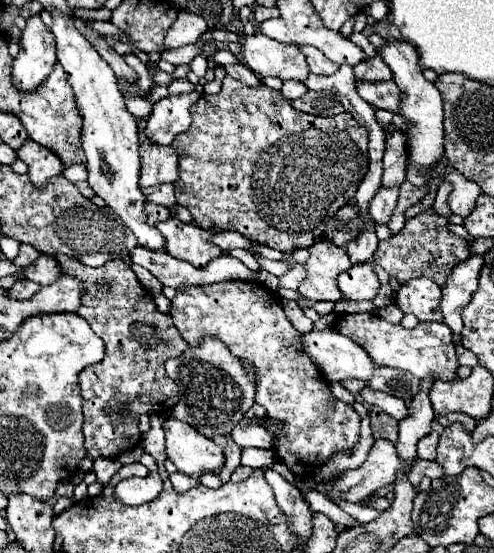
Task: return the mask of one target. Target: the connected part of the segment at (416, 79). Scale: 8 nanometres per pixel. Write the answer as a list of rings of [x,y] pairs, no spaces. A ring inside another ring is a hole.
[[[386,40],[386,46],[378,48],[378,54],[386,62],[386,66],[394,74],[394,82],[402,90],[402,110],[400,114],[412,120],[414,124],[408,126],[408,146],[410,146],[410,156],[406,164],[406,180],[420,186],[428,182],[428,174],[424,174],[426,168],[434,166],[442,152],[444,152],[444,130],[442,130],[442,98],[440,92],[432,82],[428,82],[422,76],[420,68],[420,56],[416,46],[410,46],[410,42],[404,40]]]

